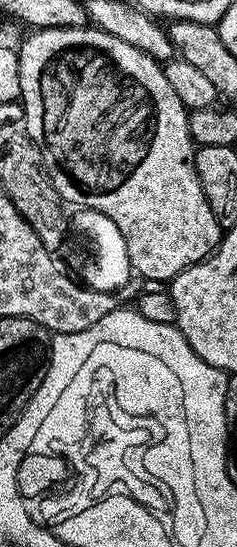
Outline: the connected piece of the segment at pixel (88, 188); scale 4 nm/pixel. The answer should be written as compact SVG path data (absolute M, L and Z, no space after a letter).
M94 25L85 27L58 27L57 29L35 29L31 36L22 40L19 52L19 72L21 73L21 104L23 115L27 118L27 135L40 147L43 156L41 162L47 168L47 176L64 204L75 203L76 208L97 210L109 217L120 229L128 249L129 261L136 272L139 271L147 279L164 279L170 281L180 275L187 267L200 263L219 246L221 228L217 217L213 217L213 209L209 209L209 201L199 184L195 168L195 152L197 144L191 139L187 124L188 108L183 106L181 97L173 93L173 85L169 85L167 72L153 57L141 53L141 49L133 49L126 41L113 37L113 33L105 33Z

